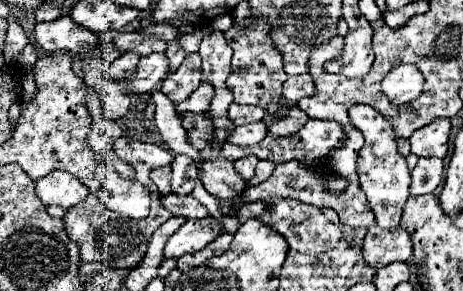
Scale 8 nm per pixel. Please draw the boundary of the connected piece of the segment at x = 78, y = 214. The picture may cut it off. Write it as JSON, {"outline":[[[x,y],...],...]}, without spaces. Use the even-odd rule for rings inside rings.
{"outline":[[[87,195],[81,203],[73,205],[65,217],[65,231],[73,243],[79,245],[81,249],[81,261],[103,261],[109,269],[121,269],[121,267],[135,267],[141,263],[145,251],[147,251],[147,241],[151,239],[153,231],[163,225],[171,213],[161,205],[161,201],[152,201],[151,213],[145,219],[133,221],[133,219],[121,219],[115,213],[111,213],[103,201],[95,195]]]}

